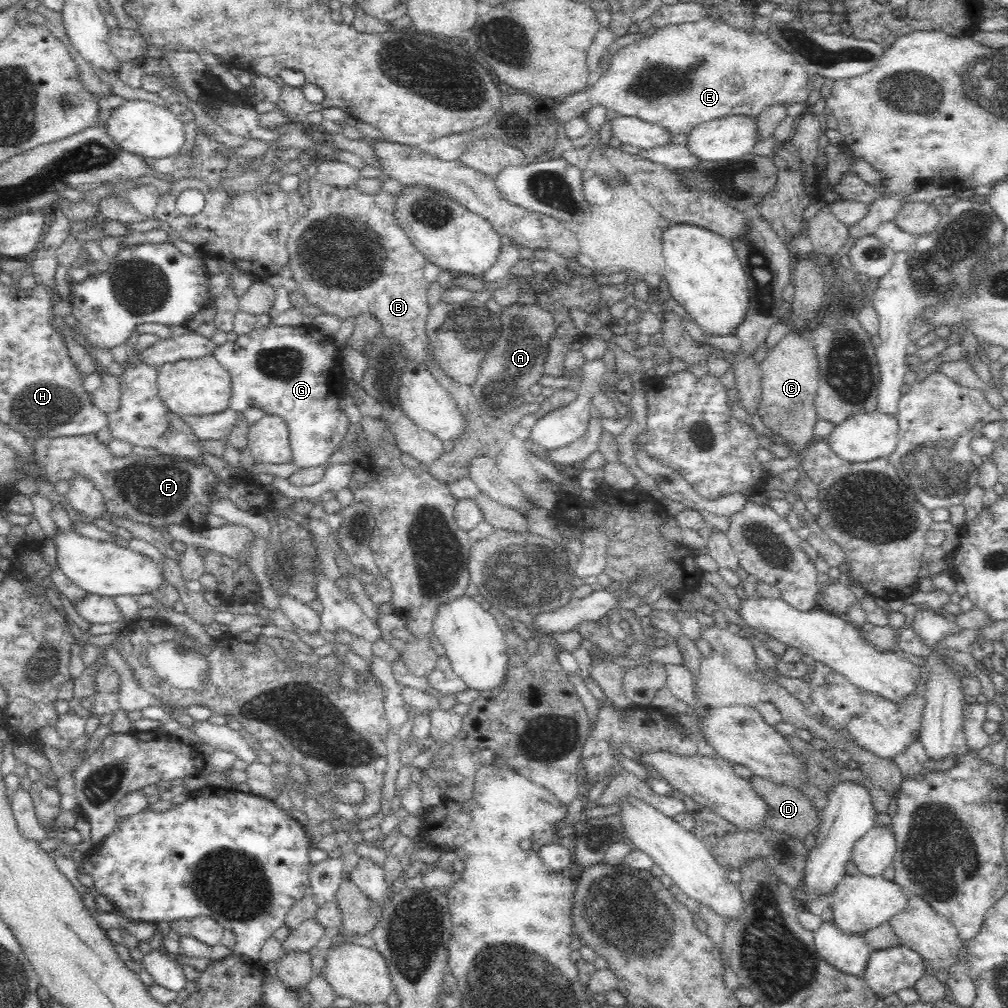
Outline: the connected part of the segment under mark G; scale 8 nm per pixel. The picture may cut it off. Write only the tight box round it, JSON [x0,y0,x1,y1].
[213,322,349,468]

